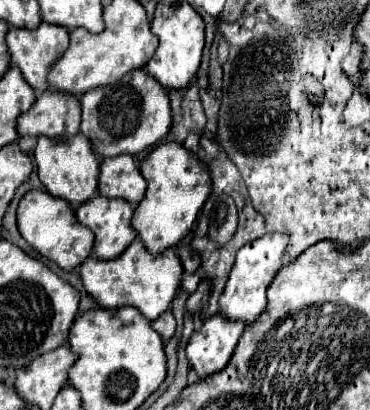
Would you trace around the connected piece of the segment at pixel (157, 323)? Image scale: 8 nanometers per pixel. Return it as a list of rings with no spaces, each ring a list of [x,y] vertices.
[[[167,310],[161,318],[153,320],[151,326],[153,326],[153,330],[157,330],[157,332],[161,334],[161,338],[163,338],[165,342],[175,334],[175,318],[173,318],[173,314],[171,314],[169,310]]]

